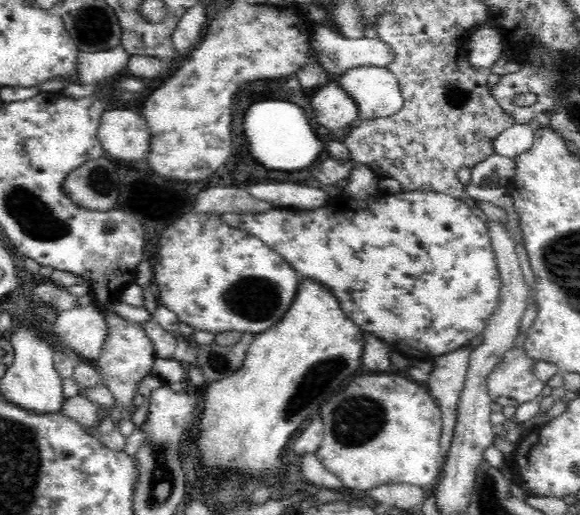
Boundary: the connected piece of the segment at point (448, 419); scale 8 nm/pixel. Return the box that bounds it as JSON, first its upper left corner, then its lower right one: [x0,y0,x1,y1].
[427,344,473,459]

